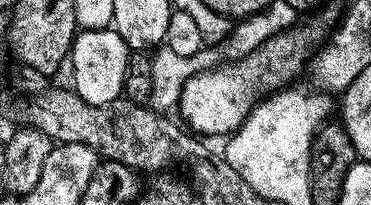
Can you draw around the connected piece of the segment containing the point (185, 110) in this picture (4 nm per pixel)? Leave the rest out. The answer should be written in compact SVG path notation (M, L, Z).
M304 27L301 31L287 30L270 37L244 60L219 65L201 73L183 87L178 112L200 135L231 136L240 130L244 120L253 114L256 95L260 87L270 83L282 83L305 70L310 59L308 42L319 44L320 31L316 27Z

